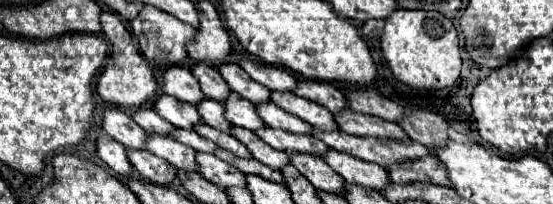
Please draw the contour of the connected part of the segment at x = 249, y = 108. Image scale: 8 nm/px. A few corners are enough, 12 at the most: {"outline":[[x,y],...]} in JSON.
{"outline":[[230,92],[224,116],[230,124],[248,130],[266,126],[254,104]]}

